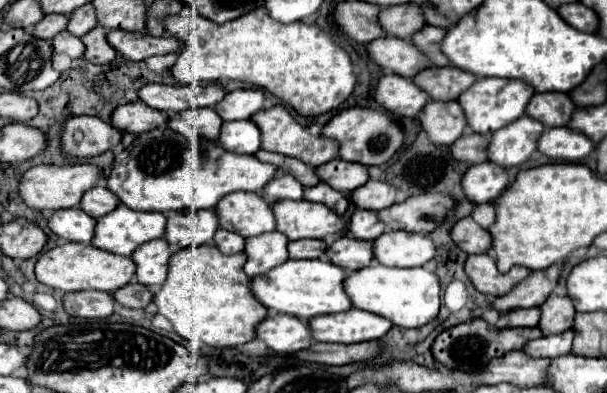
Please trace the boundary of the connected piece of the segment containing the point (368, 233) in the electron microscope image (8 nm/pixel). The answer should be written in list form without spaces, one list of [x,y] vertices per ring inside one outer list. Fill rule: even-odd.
[[[355,210],[349,222],[349,234],[357,240],[375,240],[375,236],[379,236],[381,232],[385,232],[385,224],[377,218],[375,212],[371,210]]]

